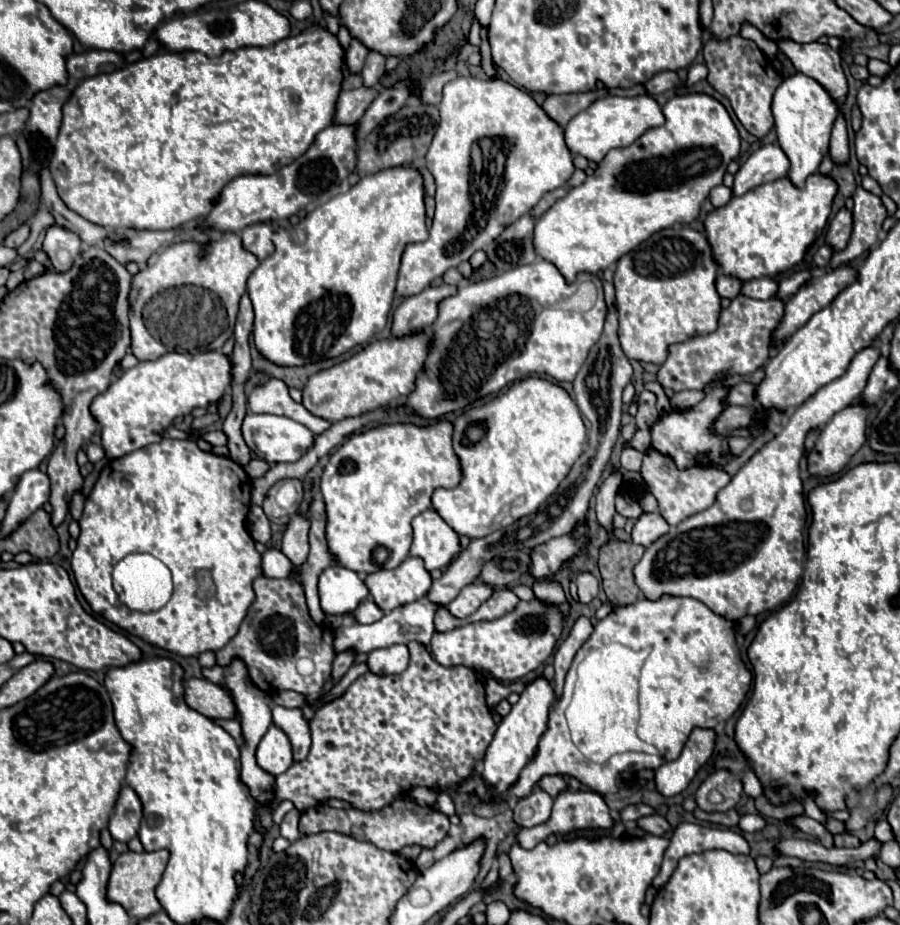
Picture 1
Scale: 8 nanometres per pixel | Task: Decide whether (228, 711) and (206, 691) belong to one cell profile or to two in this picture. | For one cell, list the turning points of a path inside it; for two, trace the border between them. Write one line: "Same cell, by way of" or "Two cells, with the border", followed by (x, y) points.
Same cell, by way of (216, 702)

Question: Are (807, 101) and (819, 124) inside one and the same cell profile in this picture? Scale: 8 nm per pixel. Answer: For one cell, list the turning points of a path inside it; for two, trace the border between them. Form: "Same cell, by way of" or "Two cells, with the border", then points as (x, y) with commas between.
Same cell, by way of (810, 113)

